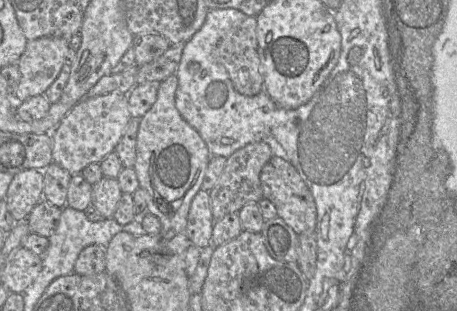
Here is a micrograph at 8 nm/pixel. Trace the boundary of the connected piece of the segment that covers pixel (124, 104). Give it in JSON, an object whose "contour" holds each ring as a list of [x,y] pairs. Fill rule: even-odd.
{"contour":[[[112,92],[103,96],[85,97],[51,132],[52,163],[66,169],[71,175],[81,173],[92,163],[100,163],[107,155],[115,152],[131,119],[127,94]]]}

